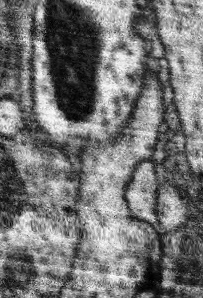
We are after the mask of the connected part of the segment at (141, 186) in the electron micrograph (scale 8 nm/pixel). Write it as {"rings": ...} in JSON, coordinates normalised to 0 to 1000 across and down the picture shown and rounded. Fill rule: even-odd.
{"rings":[[[724,534],[700,540],[660,570],[655,604],[621,624],[616,671],[635,705],[675,735],[739,745],[783,789],[813,792],[823,779],[783,758],[783,738],[764,711],[768,644],[788,607],[764,587],[764,540]]]}

